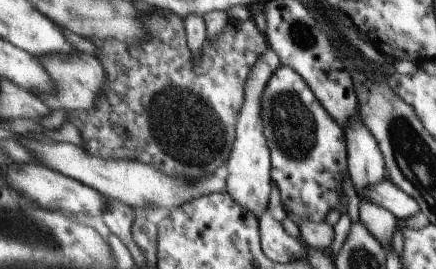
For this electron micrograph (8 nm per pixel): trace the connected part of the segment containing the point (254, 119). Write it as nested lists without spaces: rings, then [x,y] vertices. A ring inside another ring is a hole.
[[[270,49],[255,66],[248,84],[246,105],[238,125],[238,141],[235,144],[234,153],[231,155],[228,166],[227,191],[235,198],[235,201],[246,207],[249,212],[253,212],[259,221],[268,212],[269,205],[271,205],[271,191],[273,191],[274,182],[272,177],[274,162],[266,130],[264,129],[262,97],[266,92],[270,79],[283,65],[282,57],[279,57],[275,50]]]

